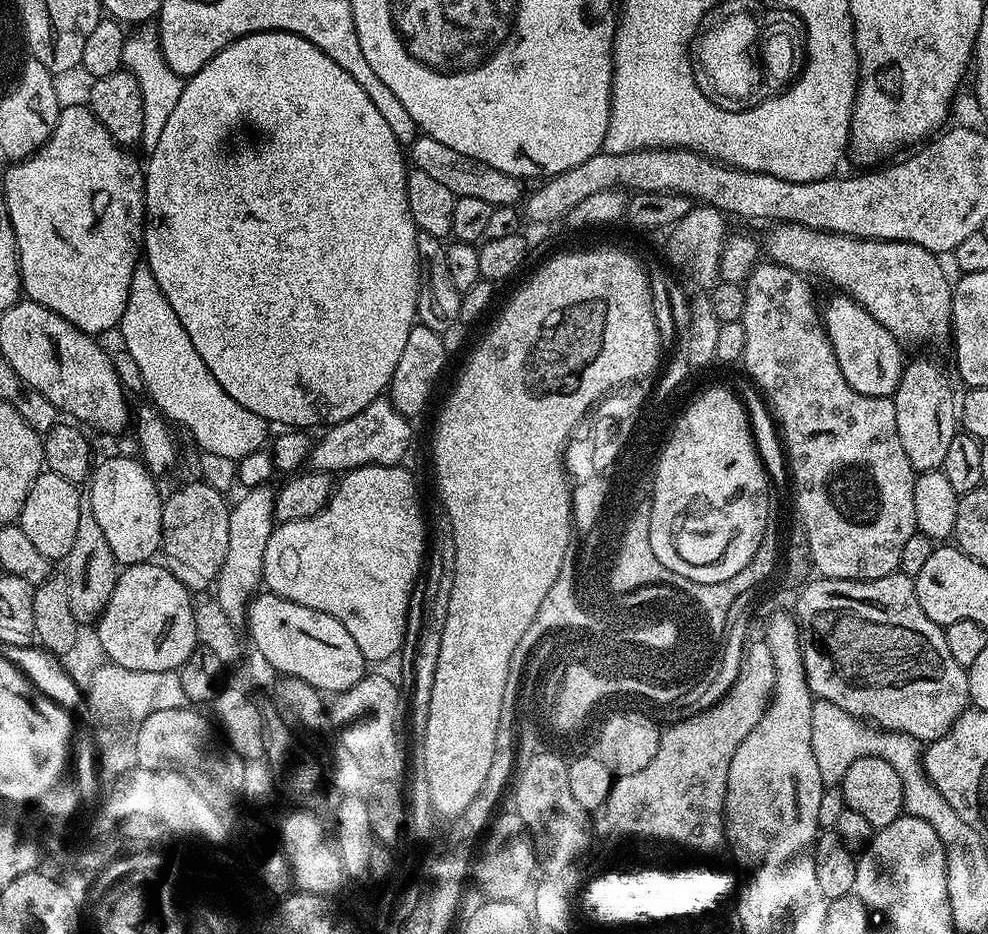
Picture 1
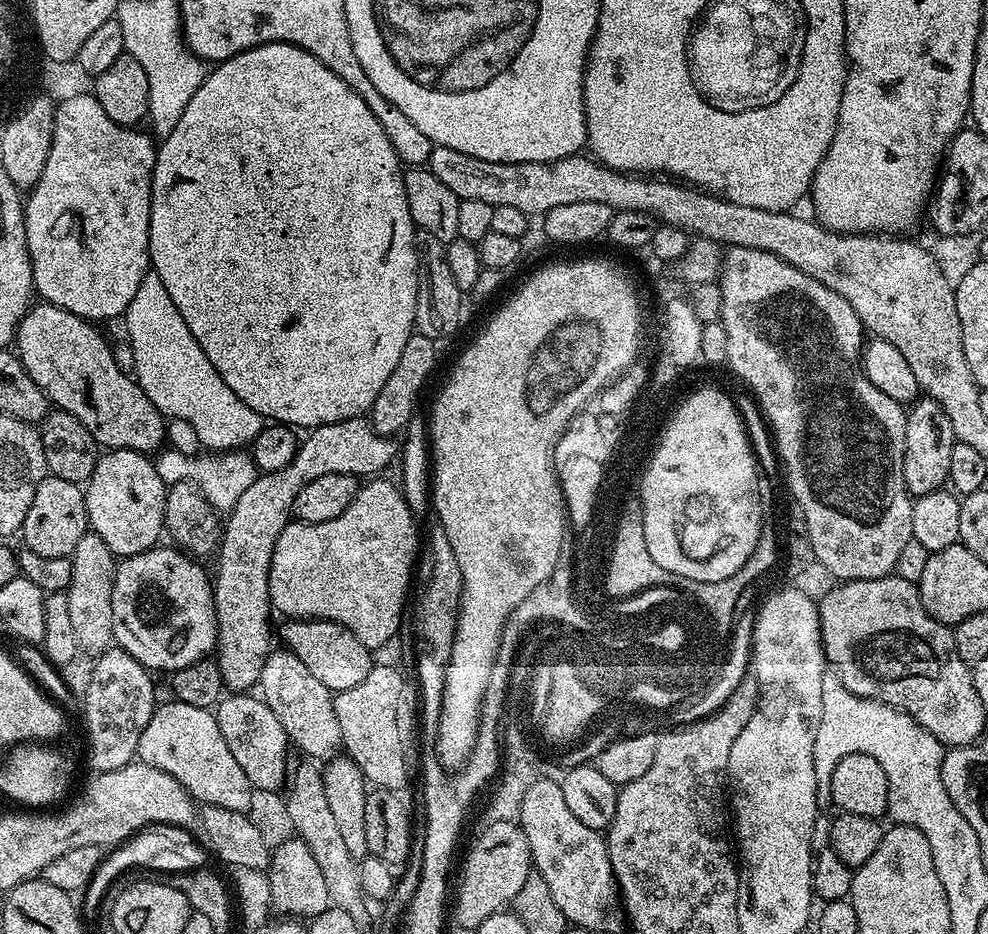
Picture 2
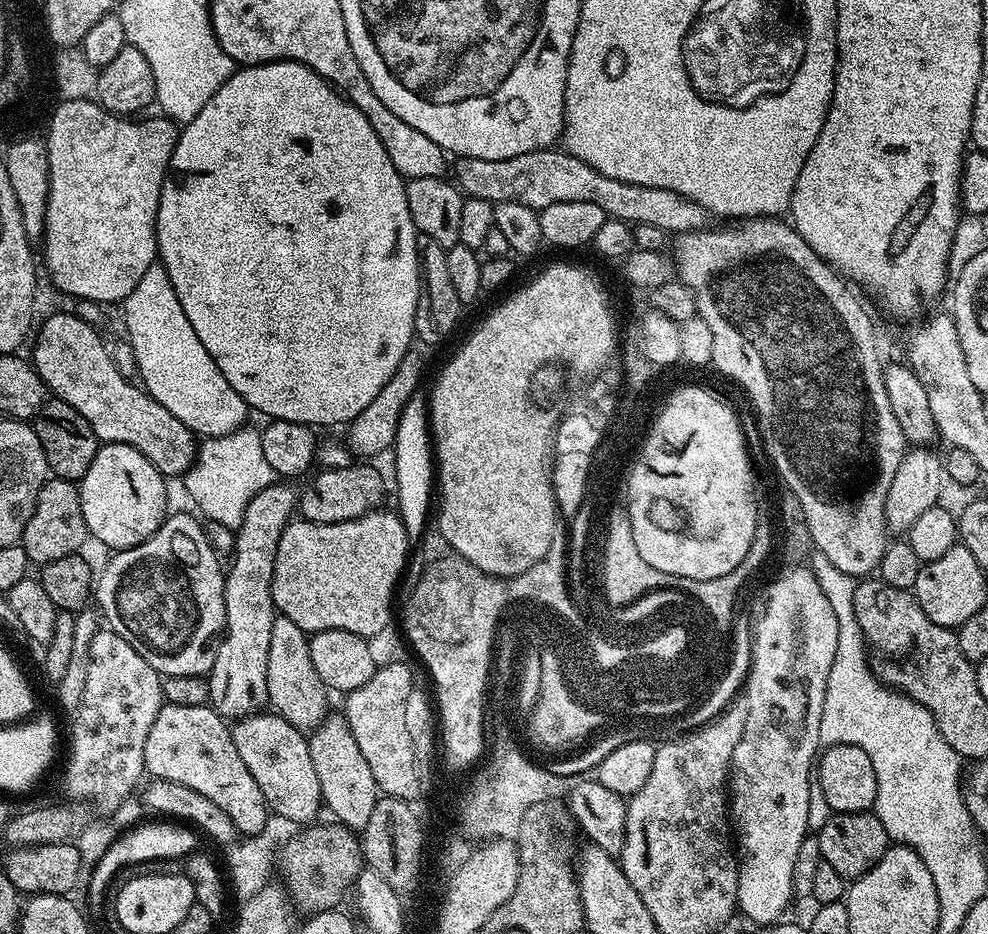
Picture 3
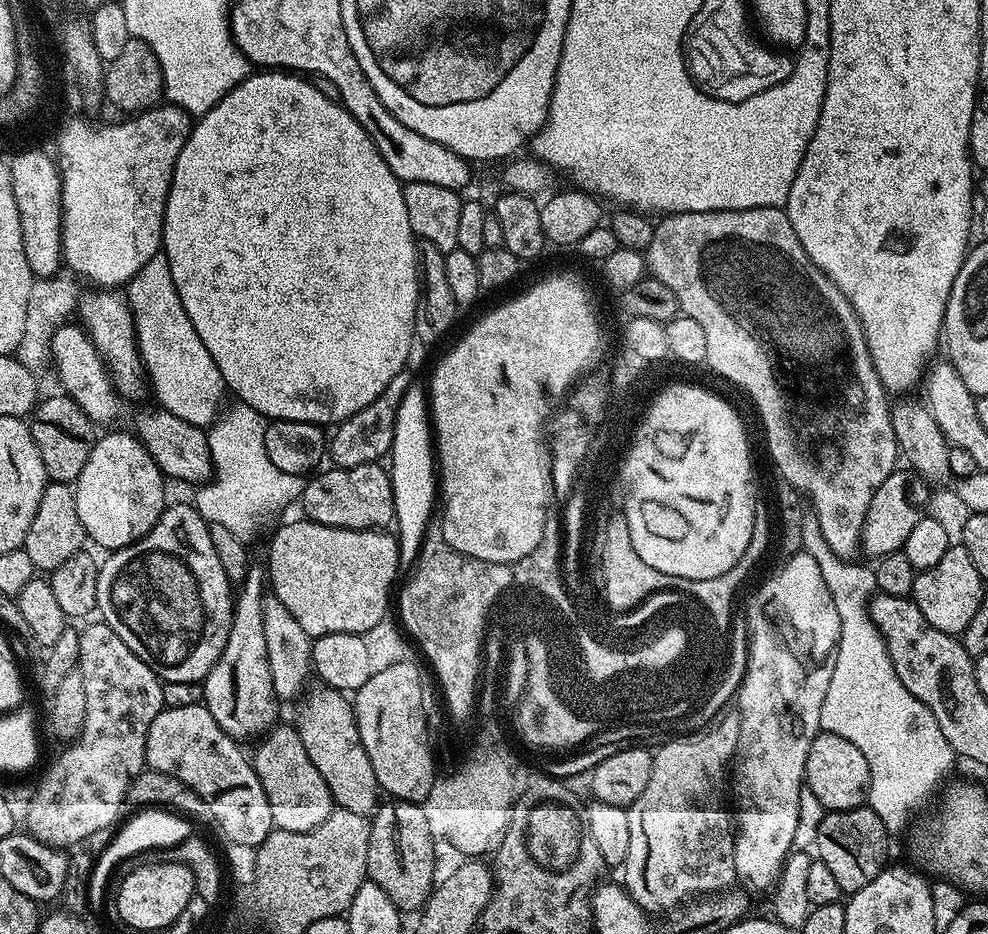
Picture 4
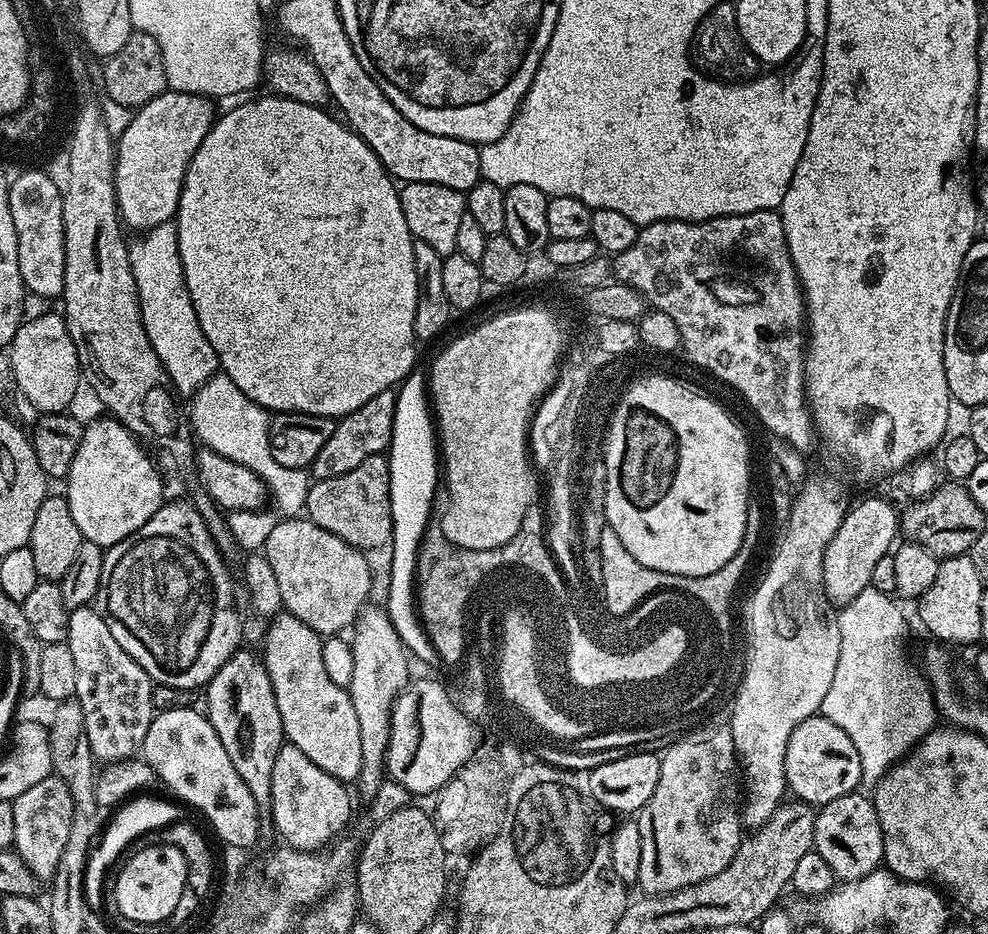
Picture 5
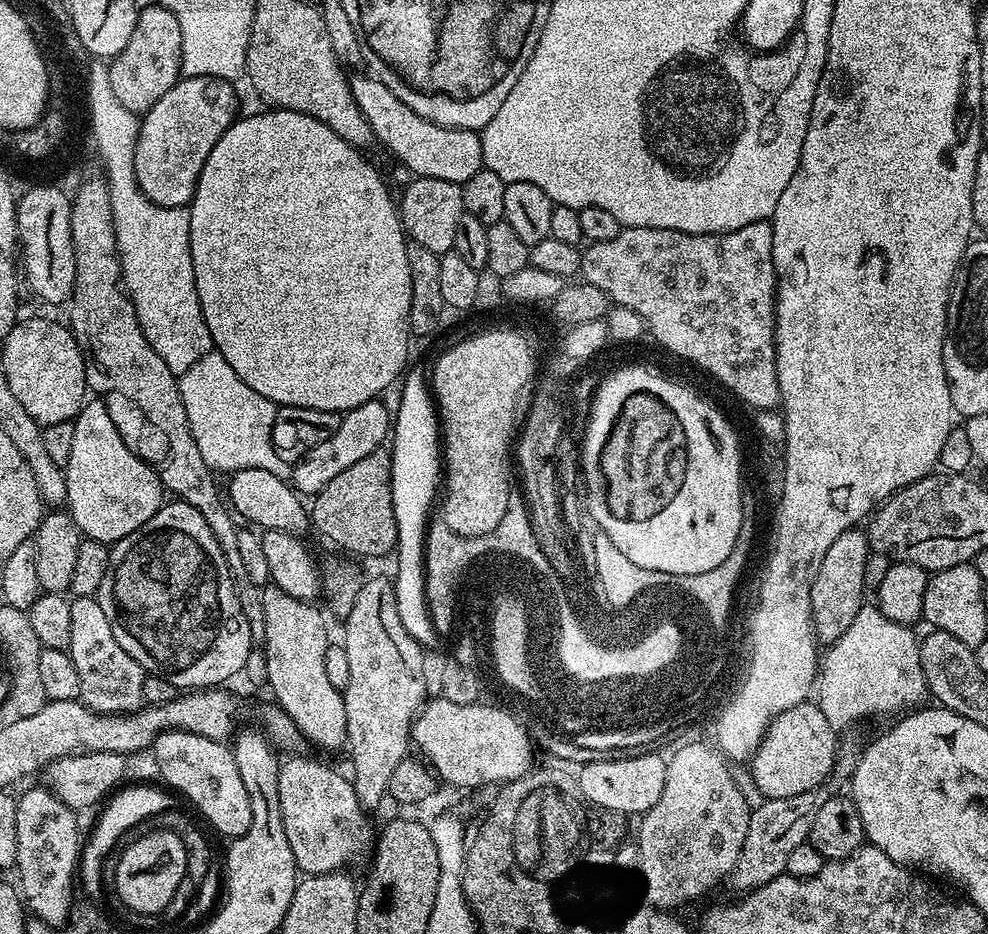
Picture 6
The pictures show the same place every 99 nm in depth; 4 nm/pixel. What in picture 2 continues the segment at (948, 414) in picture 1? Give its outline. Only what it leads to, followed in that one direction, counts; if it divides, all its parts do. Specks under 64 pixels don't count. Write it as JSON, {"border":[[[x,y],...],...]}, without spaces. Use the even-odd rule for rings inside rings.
{"border":[[[927,398],[917,399],[907,409],[907,414],[902,474],[908,491],[913,497],[941,491],[948,484],[950,450],[954,450],[954,446],[958,442],[954,430],[950,426],[950,418],[946,418],[946,410],[942,410],[942,406],[937,400]]]}

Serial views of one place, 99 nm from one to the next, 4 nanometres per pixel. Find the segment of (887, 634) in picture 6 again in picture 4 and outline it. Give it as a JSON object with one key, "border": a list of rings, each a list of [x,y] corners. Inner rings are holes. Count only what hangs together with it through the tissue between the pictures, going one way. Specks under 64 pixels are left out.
{"border":[[[808,514],[801,519],[801,542],[803,551],[809,552],[818,562],[818,570],[822,570],[822,578],[834,598],[834,606],[840,619],[840,643],[836,645],[834,674],[830,674],[830,686],[826,689],[826,698],[820,711],[820,727],[830,734],[838,734],[838,738],[846,738],[846,742],[854,742],[858,750],[862,750],[862,758],[866,758],[868,767],[867,807],[882,818],[889,833],[902,827],[908,811],[931,790],[932,786],[947,772],[954,761],[954,753],[946,738],[942,738],[942,730],[938,730],[938,718],[930,714],[930,710],[921,700],[914,698],[906,686],[898,678],[894,666],[890,662],[888,647],[884,644],[884,635],[879,626],[872,620],[870,601],[877,595],[876,574],[871,567],[859,568],[848,563],[826,542],[826,534],[822,534],[822,526],[815,514]]]}

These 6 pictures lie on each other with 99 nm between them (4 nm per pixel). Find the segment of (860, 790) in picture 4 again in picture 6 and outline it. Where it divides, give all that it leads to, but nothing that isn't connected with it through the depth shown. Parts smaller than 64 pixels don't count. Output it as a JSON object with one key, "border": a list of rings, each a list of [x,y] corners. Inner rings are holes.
{"border":[[[805,702],[778,714],[764,729],[764,737],[750,761],[752,780],[769,800],[790,798],[806,790],[814,790],[832,774],[838,759],[837,729],[826,722],[822,710],[815,703]]]}

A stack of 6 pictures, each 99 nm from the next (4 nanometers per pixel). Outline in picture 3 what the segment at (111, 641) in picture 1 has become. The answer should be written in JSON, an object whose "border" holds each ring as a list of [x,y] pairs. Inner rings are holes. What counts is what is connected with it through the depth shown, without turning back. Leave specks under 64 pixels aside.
{"border":[[[191,511],[175,512],[164,517],[158,531],[146,538],[146,542],[117,551],[113,555],[116,557],[101,572],[99,569],[94,600],[100,603],[99,615],[108,619],[107,627],[121,635],[161,677],[204,676],[211,672],[216,651],[224,639],[226,572],[222,564],[220,568],[220,560],[204,533],[205,525]]]}

